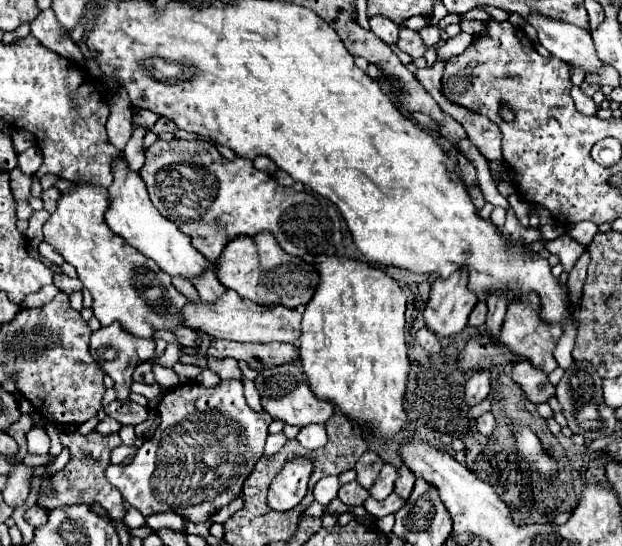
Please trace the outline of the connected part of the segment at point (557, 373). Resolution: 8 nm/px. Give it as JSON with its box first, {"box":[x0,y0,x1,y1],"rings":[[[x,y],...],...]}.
{"box":[512,361,562,403],"rings":[[[528,361],[514,363],[514,367],[512,367],[512,379],[524,389],[526,397],[532,403],[546,403],[550,397],[554,397],[554,393],[556,393],[554,385],[560,381],[560,377],[562,377],[560,367],[556,367],[550,375],[544,375],[544,371],[540,371],[538,367],[532,367]]]}

